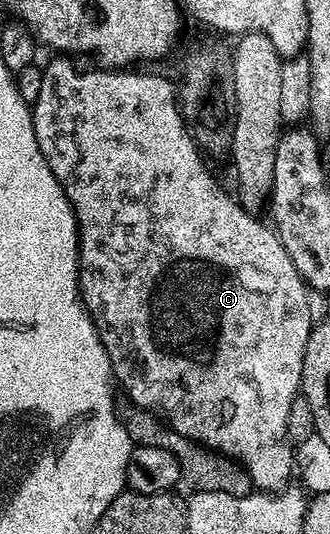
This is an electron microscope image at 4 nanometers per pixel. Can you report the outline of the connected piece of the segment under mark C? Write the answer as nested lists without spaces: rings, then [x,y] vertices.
[[[52,57],[52,58],[56,58],[56,59],[52,59],[52,60],[50,60],[50,61],[49,61],[49,63],[48,63],[48,64],[46,64],[46,65],[45,65],[45,64],[43,64],[43,67],[42,67],[42,70],[43,70],[43,73],[44,73],[44,76],[43,76],[43,77],[42,77],[42,93],[38,93],[38,101],[37,101],[37,102],[36,102],[36,103],[33,103],[33,104],[31,104],[31,109],[32,109],[32,124],[33,124],[33,125],[34,125],[34,137],[35,137],[35,138],[36,138],[36,140],[37,140],[37,141],[38,141],[38,149],[42,149],[42,157],[46,157],[46,165],[50,165],[50,169],[51,169],[51,170],[52,170],[52,172],[53,172],[53,173],[54,173],[54,177],[58,177],[58,181],[59,181],[59,182],[60,182],[60,184],[61,184],[61,185],[62,185],[62,189],[63,189],[63,190],[64,190],[64,192],[65,192],[65,193],[66,193],[66,197],[67,197],[67,198],[68,198],[68,200],[69,200],[69,201],[70,201],[70,205],[71,205],[71,206],[72,206],[72,208],[73,208],[73,209],[74,209],[74,211],[75,211],[75,213],[76,213],[76,225],[77,225],[77,228],[78,228],[78,246],[79,246],[79,248],[80,248],[80,261],[79,261],[79,264],[80,264],[80,277],[79,277],[79,280],[78,280],[78,282],[79,282],[79,284],[80,284],[80,297],[81,297],[81,299],[83,299],[83,301],[84,301],[84,306],[85,306],[85,307],[87,307],[87,308],[88,308],[88,311],[89,311],[89,313],[90,313],[90,314],[91,314],[91,315],[92,315],[92,319],[93,319],[93,320],[94,320],[94,321],[95,321],[95,322],[96,322],[96,328],[98,328],[98,330],[99,330],[99,331],[100,331],[100,339],[101,339],[101,340],[102,340],[102,342],[103,342],[103,343],[104,343],[104,348],[105,348],[105,349],[106,349],[106,353],[107,353],[107,354],[108,354],[108,356],[109,356],[109,357],[110,357],[110,361],[111,361],[111,362],[112,362],[112,374],[113,374],[113,376],[114,376],[114,379],[115,379],[115,382],[116,382],[116,383],[117,383],[117,384],[119,384],[119,386],[120,386],[120,383],[121,383],[121,385],[122,385],[122,386],[124,386],[124,391],[125,391],[125,393],[126,393],[126,394],[128,394],[128,395],[129,395],[129,397],[130,397],[130,398],[132,398],[132,399],[133,399],[133,401],[134,401],[134,402],[136,402],[136,404],[135,404],[135,406],[136,406],[136,407],[137,407],[137,408],[140,408],[140,409],[143,409],[143,410],[146,410],[146,411],[150,411],[150,412],[152,412],[152,414],[153,414],[153,415],[158,415],[158,416],[160,416],[160,418],[161,418],[161,419],[163,419],[163,420],[164,420],[164,422],[165,422],[165,423],[167,423],[167,424],[168,424],[168,426],[170,426],[170,427],[172,427],[172,428],[174,428],[174,430],[175,430],[175,431],[176,431],[176,432],[177,432],[177,433],[178,433],[178,434],[180,434],[180,435],[184,435],[184,436],[186,436],[186,438],[187,438],[187,439],[193,439],[193,441],[195,441],[195,443],[198,443],[198,444],[200,444],[200,446],[201,446],[201,447],[208,447],[208,448],[210,448],[210,450],[211,450],[211,451],[219,451],[219,452],[220,452],[220,454],[222,454],[222,455],[226,455],[226,456],[228,456],[228,458],[229,458],[229,459],[234,459],[234,460],[236,460],[236,462],[237,462],[237,463],[239,463],[239,464],[240,464],[240,466],[241,466],[241,467],[243,467],[243,468],[244,468],[244,470],[245,470],[245,471],[247,471],[247,472],[248,472],[248,477],[249,477],[249,479],[251,479],[251,480],[252,480],[252,485],[253,485],[253,488],[256,488],[256,489],[259,489],[259,490],[260,490],[260,491],[261,491],[261,492],[264,492],[264,493],[279,493],[279,492],[281,492],[281,491],[283,491],[283,490],[285,490],[285,488],[287,488],[287,487],[288,487],[288,486],[289,486],[289,484],[291,484],[291,483],[288,483],[288,482],[290,482],[290,481],[291,481],[291,479],[292,479],[292,475],[293,475],[293,479],[294,479],[294,451],[293,451],[293,448],[292,448],[292,447],[291,447],[291,446],[289,446],[289,443],[290,443],[290,440],[289,440],[289,437],[288,437],[288,435],[287,435],[287,417],[288,417],[288,416],[289,416],[289,412],[290,412],[290,405],[291,405],[291,402],[292,402],[292,401],[294,401],[294,399],[295,399],[295,398],[296,398],[296,397],[297,397],[297,396],[299,396],[299,395],[300,395],[300,394],[301,394],[301,390],[300,390],[300,378],[301,378],[301,377],[302,377],[302,357],[303,357],[303,356],[304,356],[304,354],[305,354],[305,353],[306,353],[306,341],[307,341],[307,340],[308,340],[308,338],[309,338],[309,337],[310,337],[310,333],[311,333],[311,332],[312,332],[312,328],[313,328],[313,326],[314,326],[314,318],[313,318],[313,319],[312,319],[312,307],[311,307],[311,305],[310,305],[310,304],[308,304],[308,295],[309,295],[309,296],[310,296],[310,291],[309,291],[309,288],[308,288],[308,287],[307,287],[307,286],[306,286],[306,284],[305,284],[305,281],[304,281],[304,278],[302,278],[302,277],[301,277],[301,275],[300,275],[300,274],[299,274],[299,273],[298,273],[298,269],[297,269],[297,268],[296,268],[296,266],[295,266],[295,265],[294,265],[294,261],[290,261],[290,253],[286,253],[286,249],[285,249],[285,248],[284,248],[284,246],[283,246],[283,245],[282,245],[282,241],[281,241],[281,240],[280,240],[280,238],[279,238],[279,237],[277,237],[277,236],[276,236],[276,232],[275,232],[275,230],[273,230],[273,228],[272,228],[272,227],[271,227],[271,226],[269,226],[269,224],[268,224],[268,223],[267,223],[267,222],[264,222],[264,223],[265,223],[265,224],[264,224],[264,223],[259,223],[259,222],[260,222],[260,221],[261,221],[261,220],[260,220],[260,219],[259,219],[259,218],[257,218],[257,216],[255,216],[255,215],[251,215],[251,214],[250,214],[250,212],[249,212],[249,211],[247,211],[247,210],[246,210],[246,209],[245,209],[245,208],[244,208],[244,207],[243,207],[243,206],[242,206],[242,204],[240,204],[240,203],[239,203],[239,201],[237,201],[237,200],[236,200],[236,199],[235,199],[235,198],[233,198],[233,196],[232,196],[232,195],[231,195],[231,194],[229,194],[229,195],[230,195],[230,196],[228,196],[228,195],[227,195],[227,193],[226,193],[226,192],[224,192],[224,191],[223,191],[223,189],[222,189],[222,188],[220,188],[220,187],[219,187],[219,185],[218,185],[218,184],[216,184],[216,179],[215,179],[215,177],[214,177],[214,176],[212,176],[212,175],[211,175],[211,173],[210,173],[210,172],[208,172],[208,167],[207,167],[207,165],[206,165],[206,164],[204,164],[204,159],[205,159],[205,156],[204,156],[204,155],[203,155],[203,154],[202,154],[202,151],[201,151],[201,148],[200,148],[200,147],[199,147],[199,146],[197,146],[197,144],[196,144],[196,143],[195,143],[195,142],[194,142],[194,140],[193,140],[193,137],[192,137],[192,132],[191,132],[191,130],[190,130],[190,128],[189,128],[189,126],[188,126],[188,124],[187,124],[187,122],[186,122],[186,120],[185,120],[185,118],[184,118],[184,114],[183,114],[183,113],[181,113],[181,112],[180,112],[180,105],[179,105],[179,102],[178,102],[178,87],[177,87],[177,84],[176,84],[176,83],[175,83],[175,82],[173,82],[173,80],[172,80],[172,83],[171,83],[171,81],[170,81],[170,80],[168,80],[168,79],[167,79],[167,77],[166,77],[166,76],[164,76],[164,75],[147,75],[147,73],[146,73],[146,72],[144,72],[144,71],[136,71],[136,70],[140,70],[140,69],[99,69],[99,70],[100,70],[100,71],[79,71],[79,69],[78,69],[78,68],[76,68],[76,67],[75,67],[75,65],[74,65],[74,64],[72,64],[72,63],[71,63],[71,61],[70,61],[70,60],[68,60],[68,59],[71,59],[71,58],[68,58],[68,57]]]

